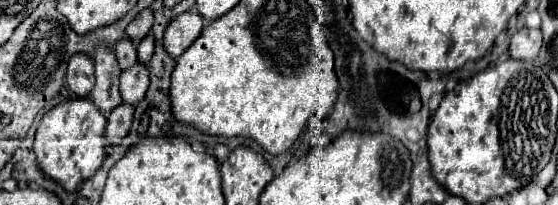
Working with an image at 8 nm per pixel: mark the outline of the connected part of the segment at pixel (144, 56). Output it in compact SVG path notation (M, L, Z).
M146 35L144 39L138 41L138 61L140 63L148 63L152 57L152 49L154 49L154 37Z

